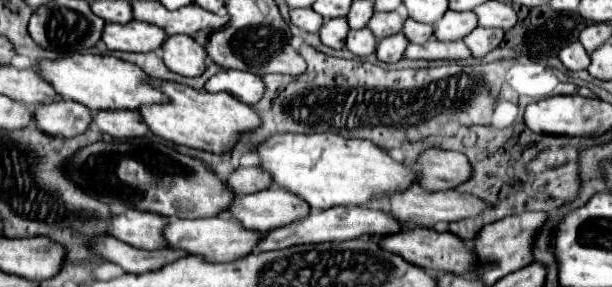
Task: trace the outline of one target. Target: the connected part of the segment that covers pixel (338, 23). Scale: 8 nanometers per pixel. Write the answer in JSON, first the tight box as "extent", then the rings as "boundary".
{"extent":[319,18,349,50],"boundary":[[[333,18],[329,22],[323,24],[319,36],[321,36],[321,42],[329,48],[335,48],[335,50],[341,50],[345,46],[345,40],[347,40],[347,32],[349,32],[349,24],[347,24],[347,18]]]}

